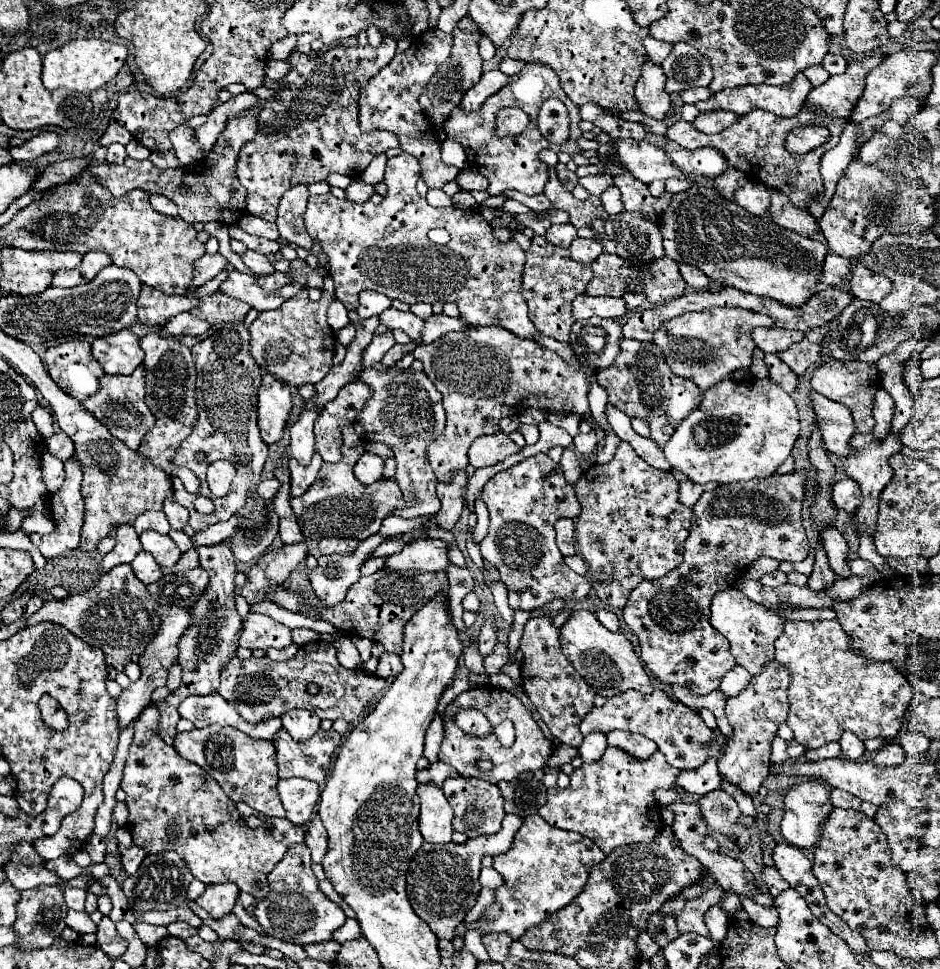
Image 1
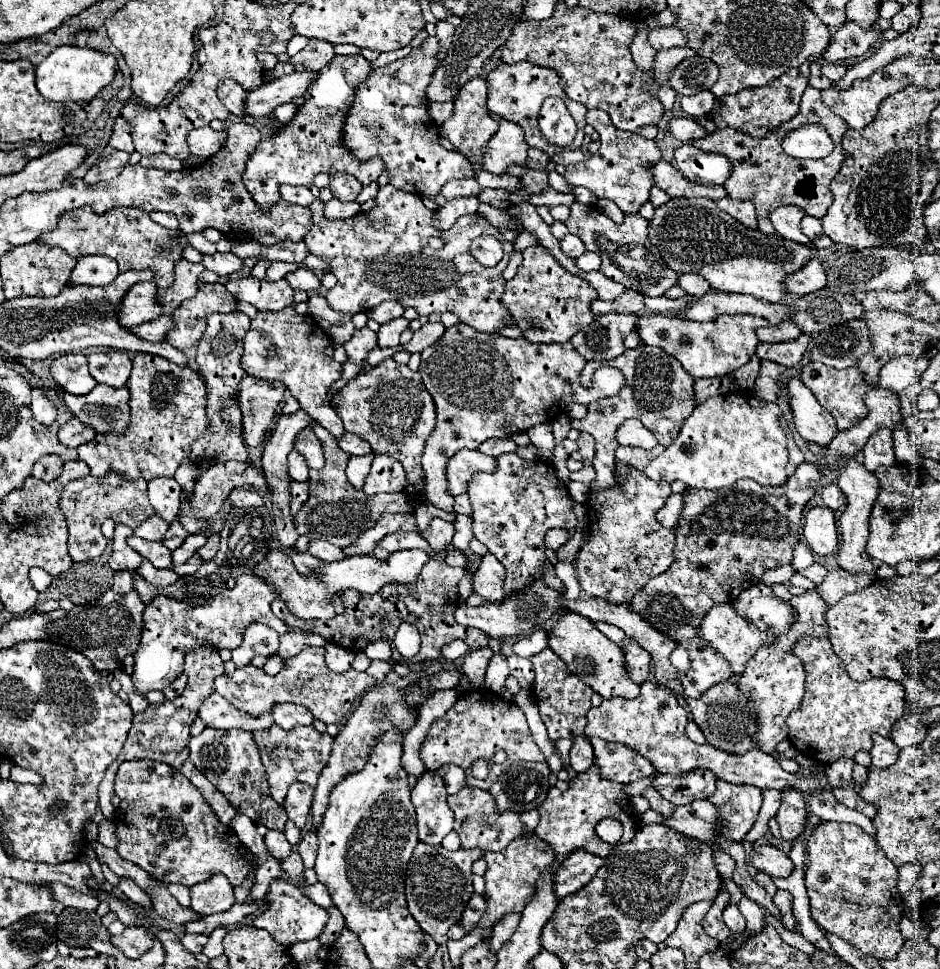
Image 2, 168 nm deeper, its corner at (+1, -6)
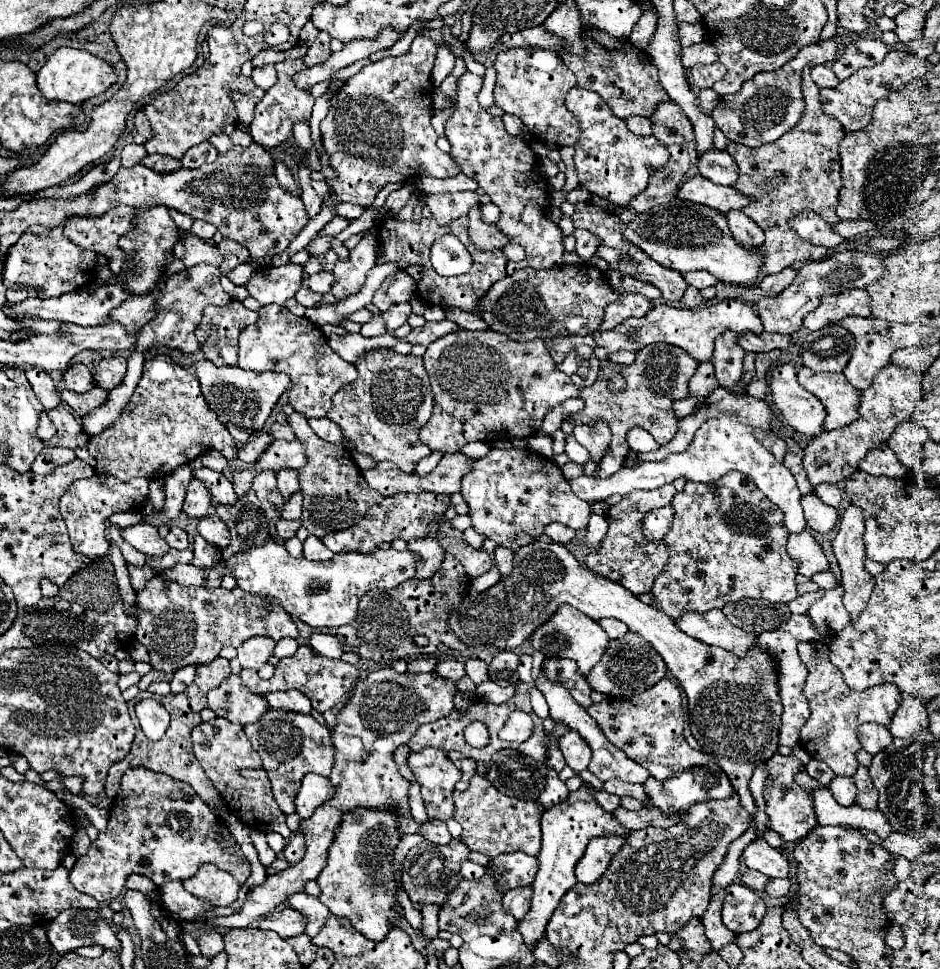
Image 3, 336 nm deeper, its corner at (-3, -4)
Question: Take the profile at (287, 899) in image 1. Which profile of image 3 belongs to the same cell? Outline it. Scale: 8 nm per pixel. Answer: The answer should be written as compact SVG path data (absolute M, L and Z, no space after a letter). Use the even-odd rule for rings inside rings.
M282 909L282 911L276 911L276 913L268 915L268 917L264 917L258 927L260 929L272 929L282 939L288 939L288 937L296 937L296 935L304 933L306 923L308 923L308 919L300 911L296 911L296 909Z

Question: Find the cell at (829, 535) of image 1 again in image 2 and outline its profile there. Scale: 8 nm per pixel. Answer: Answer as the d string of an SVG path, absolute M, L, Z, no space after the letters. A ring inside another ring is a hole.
M812 507L804 517L804 539L818 555L832 555L838 549L838 535L832 509Z

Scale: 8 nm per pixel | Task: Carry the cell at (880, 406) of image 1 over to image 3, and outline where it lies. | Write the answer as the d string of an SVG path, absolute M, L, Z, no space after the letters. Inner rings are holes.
M880 443L876 449L872 449L858 467L876 477L880 477L880 475L904 477L910 473L910 469L904 467L894 453L890 453L890 447L886 443Z

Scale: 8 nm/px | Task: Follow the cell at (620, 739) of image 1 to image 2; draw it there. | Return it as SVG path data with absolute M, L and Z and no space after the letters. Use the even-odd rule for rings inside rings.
M590 739L594 747L594 765L598 767L602 779L616 783L632 783L654 775L654 767L648 759L630 751L620 743L604 743L602 739Z

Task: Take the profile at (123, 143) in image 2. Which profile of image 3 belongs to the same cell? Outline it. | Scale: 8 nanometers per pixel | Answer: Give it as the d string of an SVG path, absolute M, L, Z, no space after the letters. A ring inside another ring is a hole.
M138 111L134 115L134 127L136 127L136 135L134 135L134 143L144 143L146 139L150 139L152 135L152 129L150 129L150 123L146 119L146 115L142 111Z

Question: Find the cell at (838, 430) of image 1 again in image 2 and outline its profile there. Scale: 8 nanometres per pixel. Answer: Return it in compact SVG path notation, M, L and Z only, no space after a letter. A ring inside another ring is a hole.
M790 377L786 381L786 389L792 421L800 437L826 447L838 433L834 417L828 415L828 411L816 401L814 393L798 377Z

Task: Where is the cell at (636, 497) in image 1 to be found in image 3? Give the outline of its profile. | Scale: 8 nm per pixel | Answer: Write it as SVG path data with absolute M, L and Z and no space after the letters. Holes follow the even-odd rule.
M662 485L658 489L650 491L632 491L622 497L620 503L612 505L606 511L606 521L610 523L610 529L602 543L590 551L584 559L584 565L594 571L596 575L610 579L614 583L620 583L634 595L650 593L654 579L666 569L668 565L668 545L664 541L648 541L642 533L642 519L650 509L664 507L672 501L676 495L674 485Z

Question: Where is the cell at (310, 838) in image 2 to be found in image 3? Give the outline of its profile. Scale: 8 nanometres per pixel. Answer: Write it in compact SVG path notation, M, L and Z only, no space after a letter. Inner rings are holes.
M294 833L288 841L288 845L284 847L284 855L290 863L296 863L296 861L302 861L306 853L306 837L304 833Z

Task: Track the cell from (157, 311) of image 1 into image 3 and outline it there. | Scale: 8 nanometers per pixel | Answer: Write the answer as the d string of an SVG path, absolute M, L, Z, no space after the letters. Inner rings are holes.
M114 283L114 285L104 285L100 289L96 289L94 293L88 293L88 289L78 289L72 293L66 293L62 297L56 299L26 299L22 303L8 303L4 305L4 309L10 309L10 313L30 313L36 317L46 317L46 319L58 319L58 321L68 321L68 323L76 323L80 327L90 327L90 325L106 325L110 323L110 311L116 309L118 305L122 305L128 299L128 291Z

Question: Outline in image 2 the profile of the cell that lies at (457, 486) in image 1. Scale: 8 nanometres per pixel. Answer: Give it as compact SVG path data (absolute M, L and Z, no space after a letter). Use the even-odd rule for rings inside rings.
M432 519L428 529L420 533L428 545L430 545L430 555L436 555L440 551L444 551L450 543L452 543L452 535L454 535L454 525L452 523L446 523L442 519Z

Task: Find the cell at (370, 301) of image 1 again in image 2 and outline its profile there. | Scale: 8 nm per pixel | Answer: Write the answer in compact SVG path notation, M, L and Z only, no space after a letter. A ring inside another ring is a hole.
M386 301L386 303L380 303L378 307L370 309L368 311L368 317L378 321L378 323L388 323L390 319L396 319L396 317L402 317L404 313L404 307L400 303L394 303L394 301Z

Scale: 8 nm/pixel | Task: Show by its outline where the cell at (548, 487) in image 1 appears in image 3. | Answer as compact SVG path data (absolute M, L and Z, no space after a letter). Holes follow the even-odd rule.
M492 449L486 457L476 459L474 467L470 473L462 477L462 491L464 499L468 501L470 507L470 517L472 517L472 527L486 539L492 539L496 545L504 545L512 553L516 553L522 545L530 545L538 541L538 537L544 533L544 527L548 523L560 521L562 525L582 531L588 527L590 519L590 505L576 497L572 493L570 483L564 479L560 467L548 459L542 457L530 449Z

